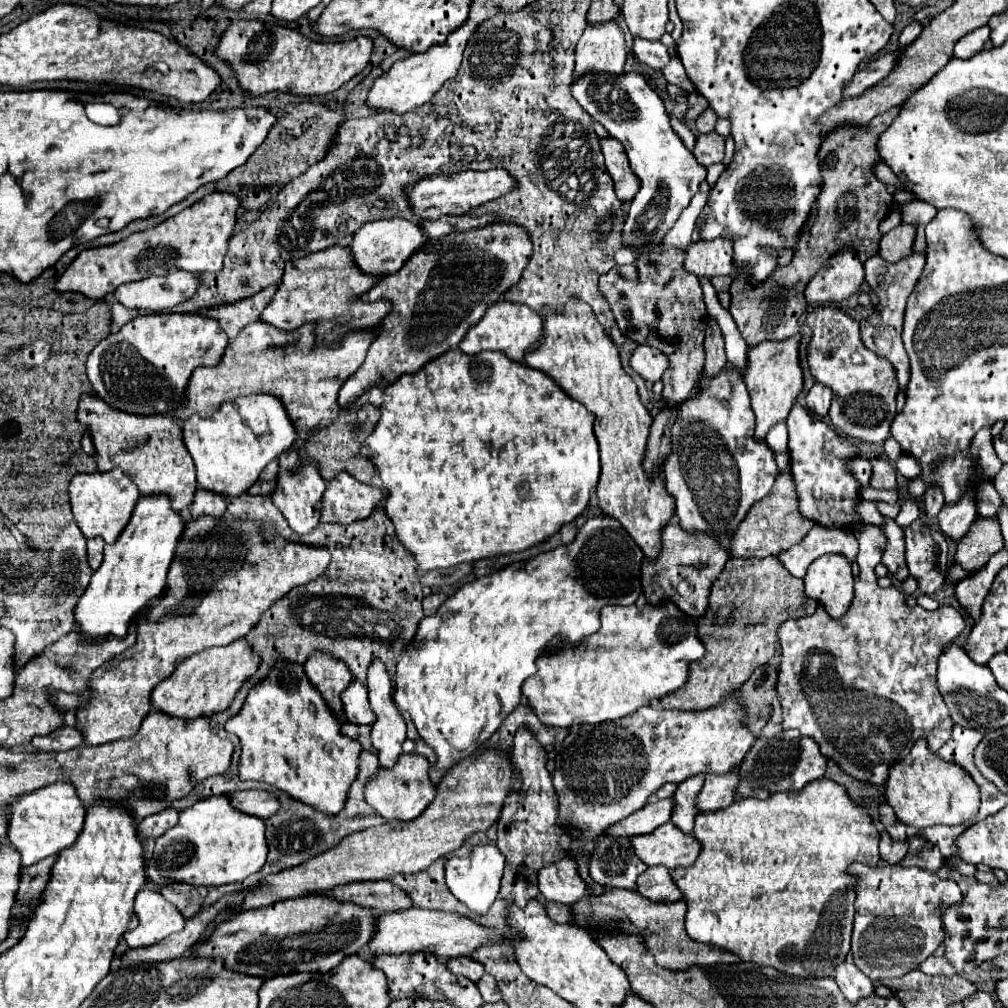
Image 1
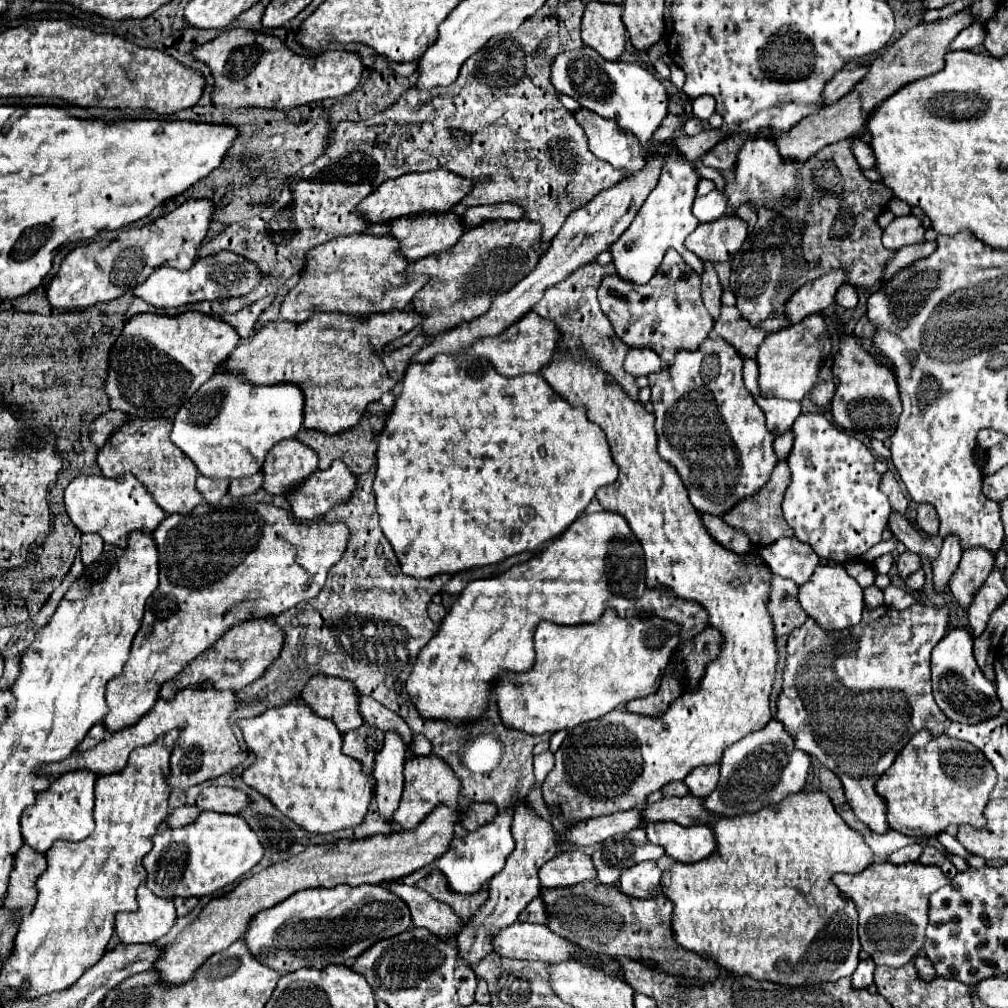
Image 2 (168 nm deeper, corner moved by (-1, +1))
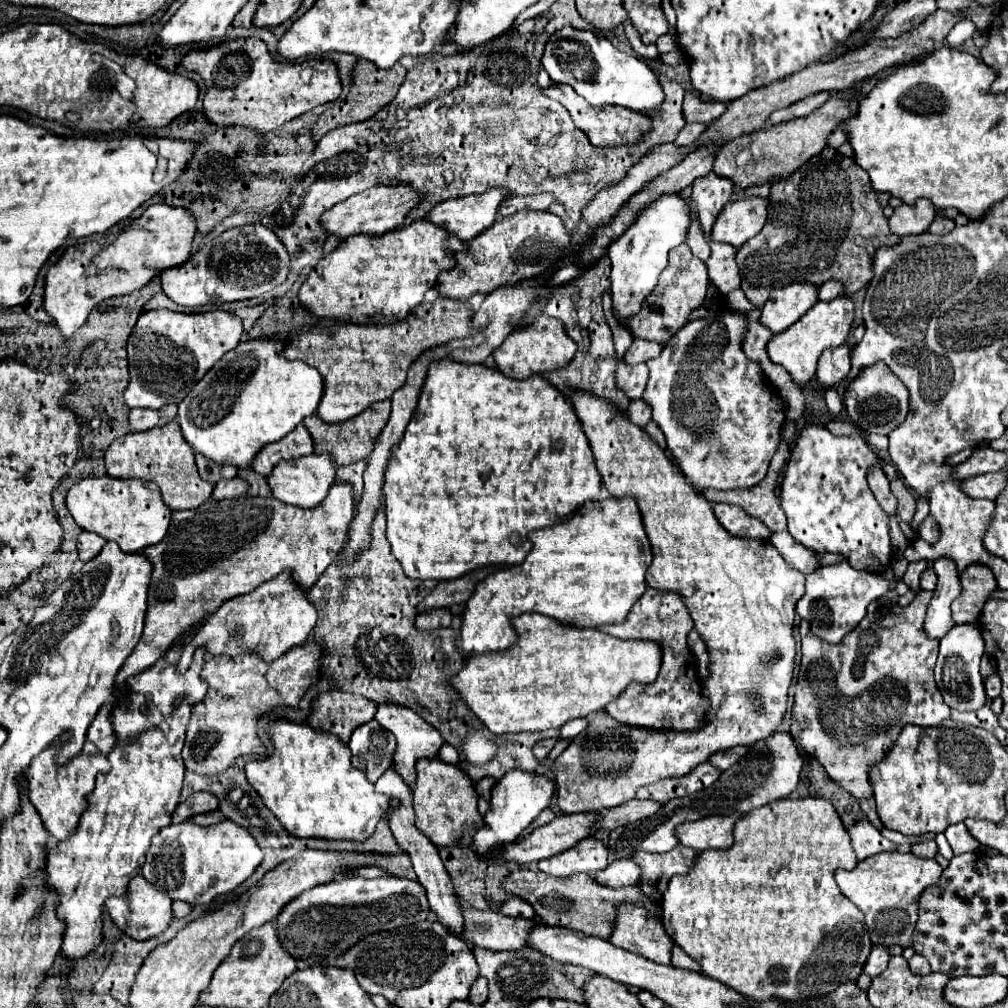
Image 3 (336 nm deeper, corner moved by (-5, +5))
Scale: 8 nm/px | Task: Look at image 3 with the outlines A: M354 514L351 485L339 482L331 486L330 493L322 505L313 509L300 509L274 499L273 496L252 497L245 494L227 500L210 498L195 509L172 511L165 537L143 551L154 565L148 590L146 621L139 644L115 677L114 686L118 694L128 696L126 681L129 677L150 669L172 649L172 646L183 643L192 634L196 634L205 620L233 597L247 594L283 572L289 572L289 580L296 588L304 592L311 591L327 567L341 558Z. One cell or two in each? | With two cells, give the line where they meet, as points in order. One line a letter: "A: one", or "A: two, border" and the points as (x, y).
A: one

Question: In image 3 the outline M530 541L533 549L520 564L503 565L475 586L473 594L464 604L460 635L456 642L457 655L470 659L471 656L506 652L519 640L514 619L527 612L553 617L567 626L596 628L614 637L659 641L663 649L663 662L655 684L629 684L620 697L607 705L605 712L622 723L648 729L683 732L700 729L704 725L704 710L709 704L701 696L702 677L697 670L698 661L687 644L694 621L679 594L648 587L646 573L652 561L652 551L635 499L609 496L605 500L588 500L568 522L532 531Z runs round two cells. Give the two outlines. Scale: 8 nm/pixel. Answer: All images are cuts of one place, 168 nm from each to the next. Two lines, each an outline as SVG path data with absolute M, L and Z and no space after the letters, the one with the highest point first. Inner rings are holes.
M633 497L588 500L566 523L544 527L530 533L533 549L520 564L506 566L485 576L464 604L457 655L463 659L506 652L518 643L514 619L527 612L553 617L567 626L597 628L625 621L630 609L648 588L646 573L652 561L649 538L642 523L639 506Z
M648 587L630 609L625 621L597 627L604 633L624 639L659 641L663 649L663 662L655 684L629 684L620 697L611 701L605 710L617 721L648 729L675 729L691 731L704 725L704 710L709 704L701 696L702 677L697 670L697 660L687 644L687 636L694 628L688 609L679 594L658 591Z

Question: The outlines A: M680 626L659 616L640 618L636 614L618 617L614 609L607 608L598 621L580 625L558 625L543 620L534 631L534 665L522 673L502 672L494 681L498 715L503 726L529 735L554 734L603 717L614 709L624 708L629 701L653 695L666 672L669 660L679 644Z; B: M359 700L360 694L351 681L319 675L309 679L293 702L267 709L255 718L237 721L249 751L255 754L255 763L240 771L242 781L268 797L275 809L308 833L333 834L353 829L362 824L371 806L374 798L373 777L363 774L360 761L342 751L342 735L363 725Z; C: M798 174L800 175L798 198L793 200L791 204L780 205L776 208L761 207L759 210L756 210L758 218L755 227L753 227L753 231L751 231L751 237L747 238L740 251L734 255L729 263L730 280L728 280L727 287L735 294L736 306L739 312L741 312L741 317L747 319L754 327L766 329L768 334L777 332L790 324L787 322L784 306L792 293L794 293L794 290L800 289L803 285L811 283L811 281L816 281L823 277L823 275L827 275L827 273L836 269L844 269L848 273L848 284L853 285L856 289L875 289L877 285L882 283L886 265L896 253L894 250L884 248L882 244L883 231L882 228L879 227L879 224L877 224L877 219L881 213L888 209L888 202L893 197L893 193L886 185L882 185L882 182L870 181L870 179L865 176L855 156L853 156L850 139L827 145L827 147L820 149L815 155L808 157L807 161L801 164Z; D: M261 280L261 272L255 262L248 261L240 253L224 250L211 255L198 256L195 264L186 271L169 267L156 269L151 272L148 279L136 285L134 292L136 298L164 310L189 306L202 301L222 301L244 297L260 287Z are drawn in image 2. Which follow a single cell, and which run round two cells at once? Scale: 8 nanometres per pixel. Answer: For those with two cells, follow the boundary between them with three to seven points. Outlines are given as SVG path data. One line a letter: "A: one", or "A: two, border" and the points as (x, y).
A: one
B: two, border (298, 697), (313, 712), (329, 719), (341, 736)
C: one
D: one

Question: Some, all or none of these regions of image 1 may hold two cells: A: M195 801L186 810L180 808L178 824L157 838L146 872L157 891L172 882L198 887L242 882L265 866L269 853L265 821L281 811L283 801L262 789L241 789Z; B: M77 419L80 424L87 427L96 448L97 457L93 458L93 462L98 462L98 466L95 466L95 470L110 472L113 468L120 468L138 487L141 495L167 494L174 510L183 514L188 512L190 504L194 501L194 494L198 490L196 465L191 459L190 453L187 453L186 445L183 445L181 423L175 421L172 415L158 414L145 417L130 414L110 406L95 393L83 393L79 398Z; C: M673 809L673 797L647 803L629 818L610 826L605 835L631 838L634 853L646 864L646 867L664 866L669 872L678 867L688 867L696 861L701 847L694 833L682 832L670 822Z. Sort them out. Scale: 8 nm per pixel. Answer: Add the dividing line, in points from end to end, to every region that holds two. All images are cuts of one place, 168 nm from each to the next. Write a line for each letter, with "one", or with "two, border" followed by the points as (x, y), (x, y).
A: two, border (227, 794), (230, 803), (235, 808), (257, 816), (264, 821)
B: one
C: two, border (669, 821), (658, 825), (652, 831), (635, 835), (631, 839)

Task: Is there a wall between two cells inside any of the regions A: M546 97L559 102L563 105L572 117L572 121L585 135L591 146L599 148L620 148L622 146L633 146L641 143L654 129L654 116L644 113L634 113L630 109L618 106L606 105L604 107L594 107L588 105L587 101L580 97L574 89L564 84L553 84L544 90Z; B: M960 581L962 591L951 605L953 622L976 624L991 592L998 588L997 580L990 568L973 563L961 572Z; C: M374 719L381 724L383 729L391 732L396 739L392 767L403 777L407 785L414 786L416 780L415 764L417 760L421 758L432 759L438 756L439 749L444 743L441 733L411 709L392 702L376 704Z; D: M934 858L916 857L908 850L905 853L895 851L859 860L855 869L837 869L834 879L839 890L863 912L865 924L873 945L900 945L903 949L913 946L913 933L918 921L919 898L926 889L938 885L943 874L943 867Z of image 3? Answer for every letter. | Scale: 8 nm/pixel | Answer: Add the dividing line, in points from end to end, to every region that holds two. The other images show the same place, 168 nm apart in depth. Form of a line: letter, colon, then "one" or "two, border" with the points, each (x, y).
A: one
B: one
C: one
D: one

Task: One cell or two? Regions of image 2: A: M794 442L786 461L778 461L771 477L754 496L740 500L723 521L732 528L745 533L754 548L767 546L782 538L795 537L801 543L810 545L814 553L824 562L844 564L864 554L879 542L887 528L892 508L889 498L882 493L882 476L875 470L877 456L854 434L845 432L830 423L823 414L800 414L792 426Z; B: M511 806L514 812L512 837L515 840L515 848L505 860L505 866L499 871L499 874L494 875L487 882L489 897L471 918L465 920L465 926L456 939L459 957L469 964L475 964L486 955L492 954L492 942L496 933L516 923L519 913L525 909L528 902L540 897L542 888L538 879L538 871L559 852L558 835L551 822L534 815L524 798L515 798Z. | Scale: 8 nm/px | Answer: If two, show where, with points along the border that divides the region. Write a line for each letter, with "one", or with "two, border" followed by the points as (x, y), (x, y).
A: two, border (786, 461), (790, 478), (783, 494), (781, 511), (783, 519), (794, 536)
B: one

